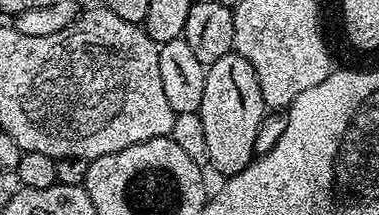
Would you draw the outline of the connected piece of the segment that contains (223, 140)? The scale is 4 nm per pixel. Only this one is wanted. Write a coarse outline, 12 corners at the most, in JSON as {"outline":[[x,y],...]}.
{"outline":[[232,53],[207,67],[198,113],[223,177],[256,158],[257,73]]}

